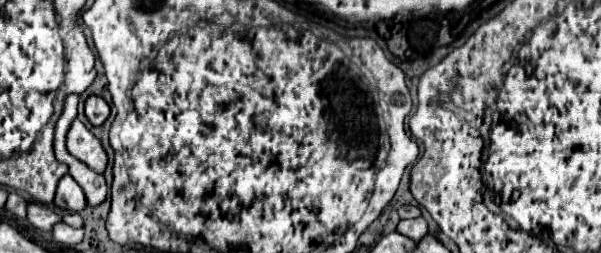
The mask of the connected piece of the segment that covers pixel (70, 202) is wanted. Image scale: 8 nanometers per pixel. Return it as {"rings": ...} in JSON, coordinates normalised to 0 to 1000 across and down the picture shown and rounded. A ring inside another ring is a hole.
{"rings":[[[106,692],[100,708],[93,779],[90,779],[90,810],[97,810],[100,826],[110,826],[110,834],[136,834],[143,818],[143,779],[140,779],[133,731],[116,692]]]}

